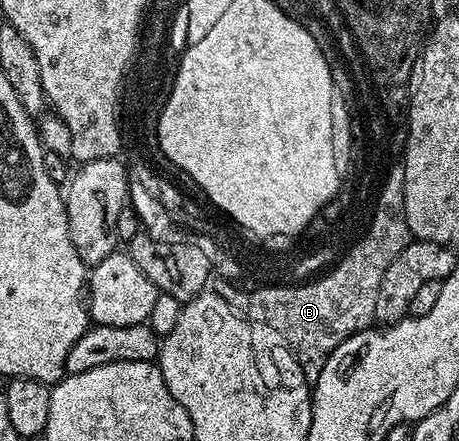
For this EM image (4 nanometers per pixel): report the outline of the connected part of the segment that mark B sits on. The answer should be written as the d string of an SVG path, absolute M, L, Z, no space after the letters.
M394 164L390 174L391 178L382 186L382 195L378 198L378 207L374 210L374 219L366 235L362 239L359 237L337 259L336 265L321 276L301 284L272 285L270 289L261 290L258 294L249 290L250 298L246 298L246 288L236 288L230 282L216 286L216 293L243 318L259 326L272 328L288 340L298 355L298 363L307 382L311 384L320 376L328 356L332 356L337 346L344 344L344 340L353 334L375 325L374 313L380 280L384 280L388 264L392 264L392 260L396 260L396 256L400 256L400 252L404 252L412 240L404 208L401 165Z

